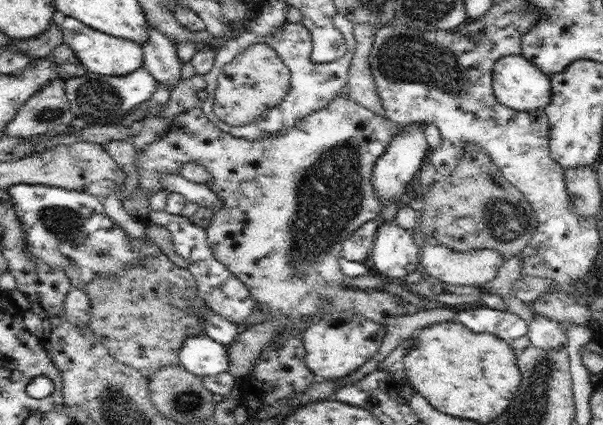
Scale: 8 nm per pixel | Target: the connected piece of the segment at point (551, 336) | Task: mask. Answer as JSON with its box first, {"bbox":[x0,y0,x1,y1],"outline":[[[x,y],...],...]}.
{"bbox":[528,313,568,349],"outline":[[[534,313],[533,322],[528,324],[528,338],[530,343],[541,349],[559,349],[568,345],[568,335],[565,328],[559,323]]]}

